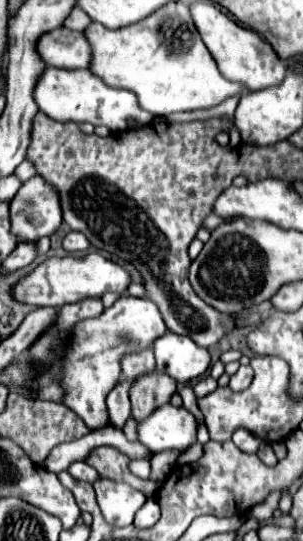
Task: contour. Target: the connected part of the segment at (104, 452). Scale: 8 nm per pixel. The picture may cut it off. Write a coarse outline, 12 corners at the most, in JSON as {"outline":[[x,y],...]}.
{"outline":[[97,447],[85,461],[101,477],[129,483],[153,497],[155,481],[129,469],[131,459],[115,447]]}

